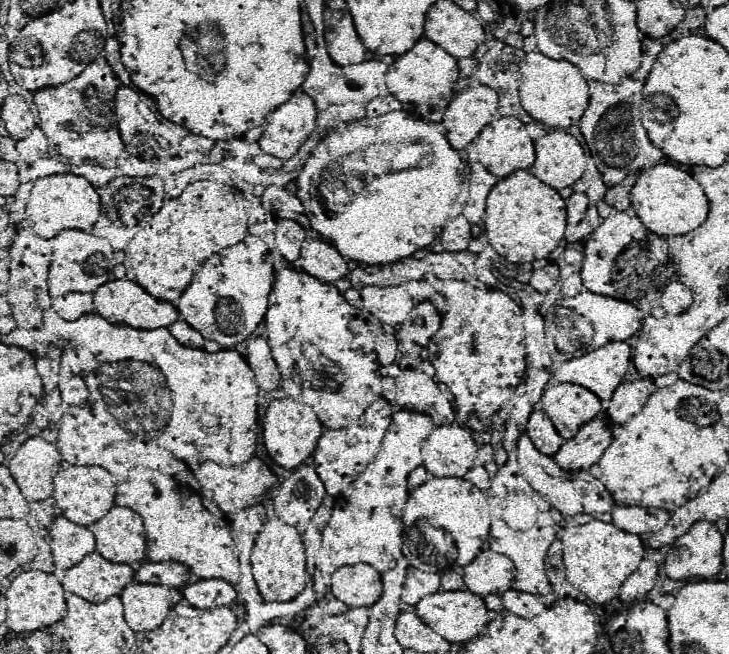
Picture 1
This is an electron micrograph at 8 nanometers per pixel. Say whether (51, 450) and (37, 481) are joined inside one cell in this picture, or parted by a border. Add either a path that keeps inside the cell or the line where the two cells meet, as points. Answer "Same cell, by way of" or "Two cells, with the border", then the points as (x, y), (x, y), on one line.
Same cell, by way of (31, 479)

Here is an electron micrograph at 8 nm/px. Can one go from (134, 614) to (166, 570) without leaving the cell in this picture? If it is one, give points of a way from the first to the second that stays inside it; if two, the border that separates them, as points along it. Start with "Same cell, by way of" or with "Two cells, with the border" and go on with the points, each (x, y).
Two cells, with the border (135, 580), (162, 585), (163, 587), (166, 587), (170, 590)

